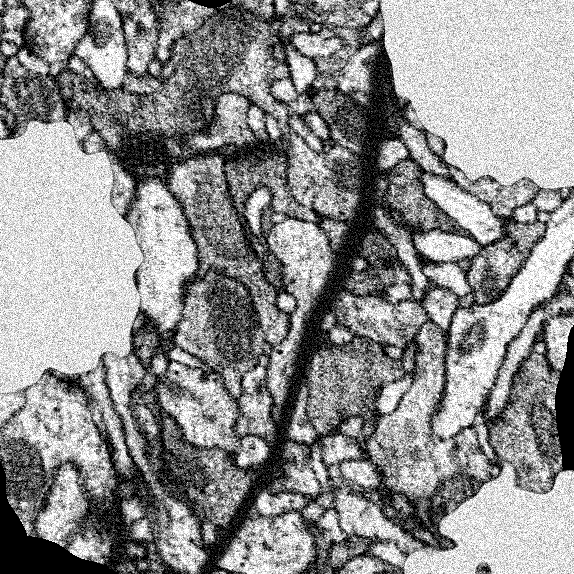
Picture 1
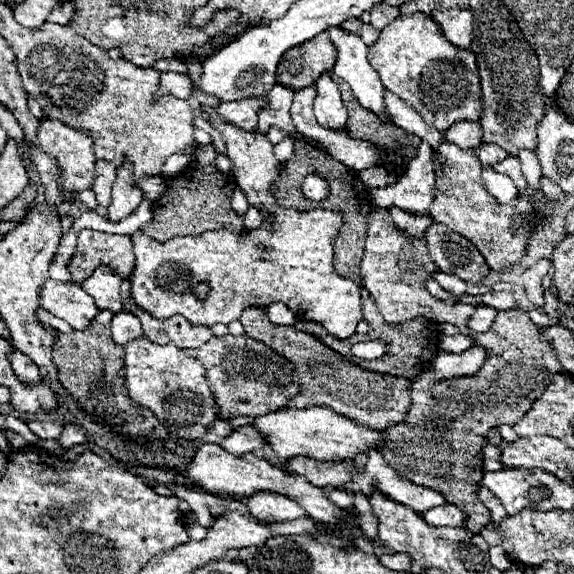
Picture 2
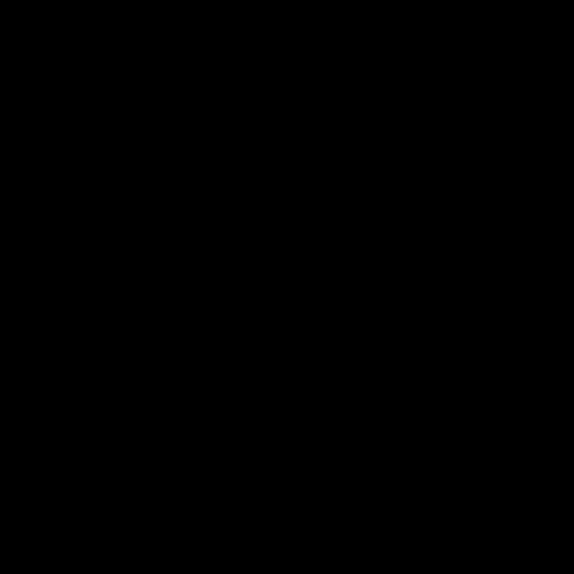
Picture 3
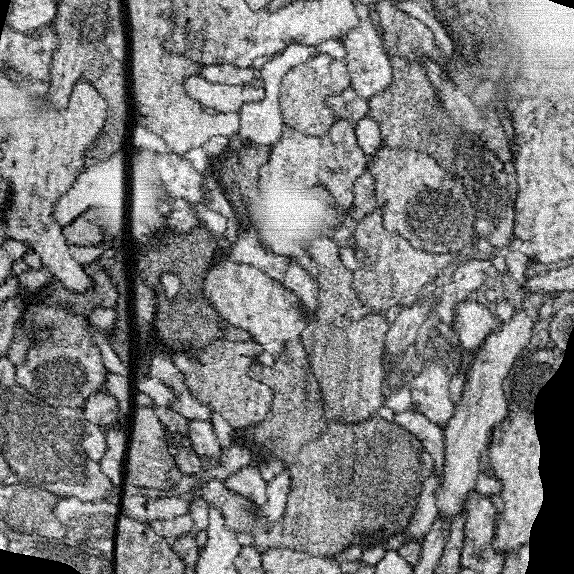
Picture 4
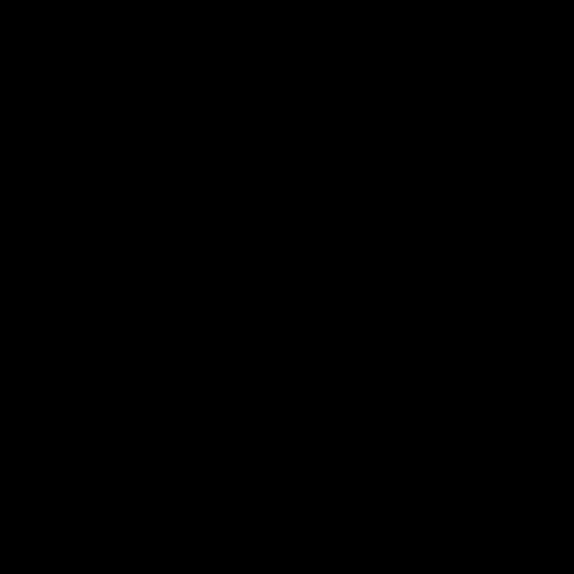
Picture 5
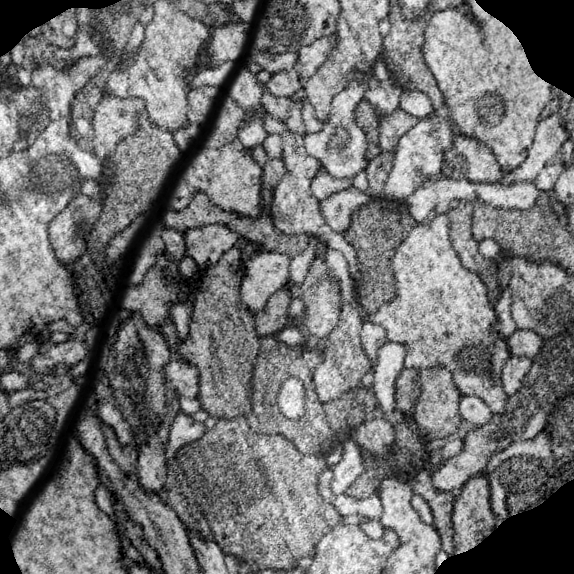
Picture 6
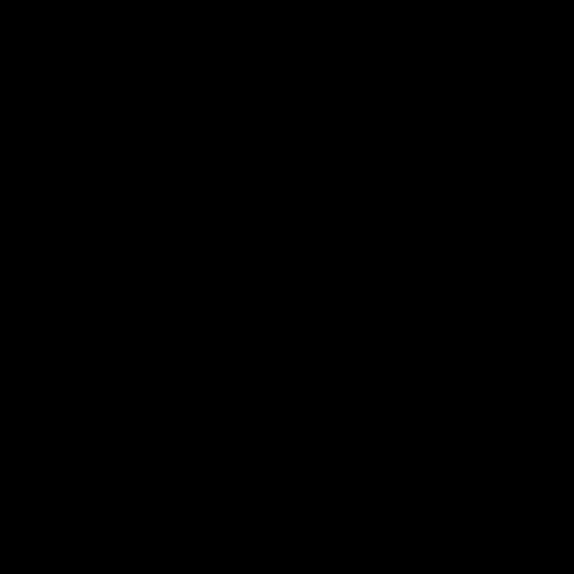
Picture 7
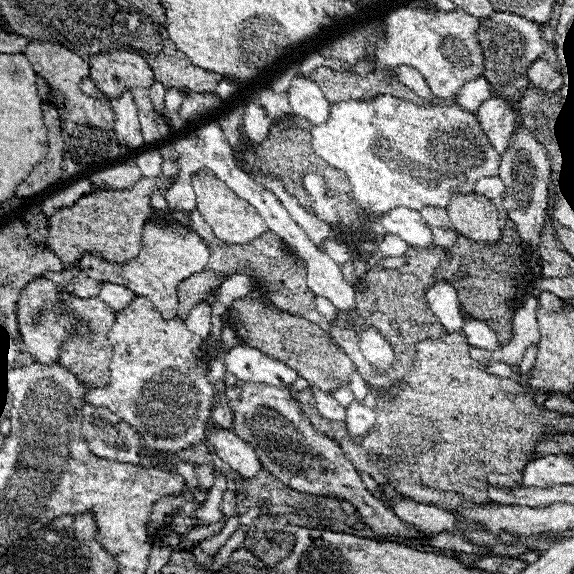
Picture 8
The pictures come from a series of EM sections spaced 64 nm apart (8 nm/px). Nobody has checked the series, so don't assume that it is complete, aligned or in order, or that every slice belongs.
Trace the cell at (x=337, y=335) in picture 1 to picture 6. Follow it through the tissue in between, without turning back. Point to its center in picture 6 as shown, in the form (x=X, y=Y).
(x=337, y=210)

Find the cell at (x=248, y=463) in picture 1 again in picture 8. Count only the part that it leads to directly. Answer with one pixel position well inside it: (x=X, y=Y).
(x=116, y=297)

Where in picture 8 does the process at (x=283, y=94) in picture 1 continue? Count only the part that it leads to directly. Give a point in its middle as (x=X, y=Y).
(x=478, y=333)

